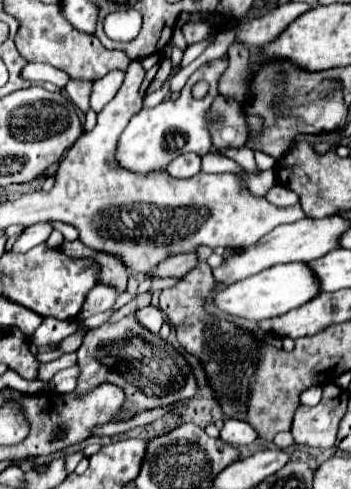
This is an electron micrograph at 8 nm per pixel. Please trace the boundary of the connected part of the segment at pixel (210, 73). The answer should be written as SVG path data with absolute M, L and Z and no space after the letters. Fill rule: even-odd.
M228 56L202 64L196 72L192 72L192 76L188 78L186 86L182 88L182 94L178 100L164 100L158 106L140 110L136 116L132 116L132 120L128 122L128 126L122 132L120 142L118 142L118 150L116 150L118 164L132 172L144 174L150 170L164 168L166 162L174 160L182 152L200 152L200 156L208 154L212 148L212 138L210 138L210 130L208 130L206 112L208 112L208 106L218 96L218 78L224 74L226 68L228 68ZM198 80L206 80L210 86L208 96L202 100L196 100L190 92Z

